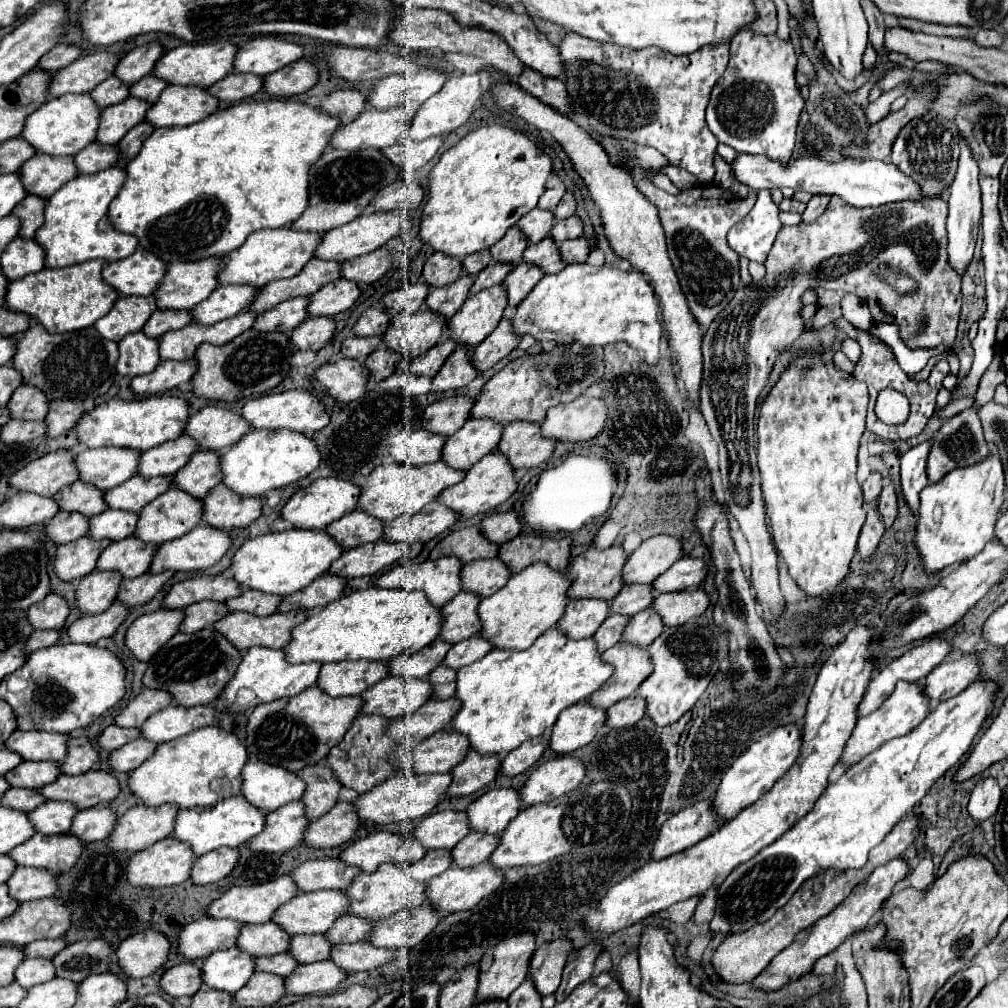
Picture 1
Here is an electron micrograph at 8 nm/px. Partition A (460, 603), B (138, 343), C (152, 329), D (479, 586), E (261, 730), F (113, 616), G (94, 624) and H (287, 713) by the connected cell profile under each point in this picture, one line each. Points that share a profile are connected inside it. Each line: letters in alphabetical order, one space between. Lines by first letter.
A
B
C
D
E H
F G

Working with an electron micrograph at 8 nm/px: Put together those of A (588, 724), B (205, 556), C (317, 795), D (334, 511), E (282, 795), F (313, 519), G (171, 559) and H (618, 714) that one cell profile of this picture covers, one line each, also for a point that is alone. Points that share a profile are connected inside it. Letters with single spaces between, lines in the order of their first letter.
A
B G
C
D F
E
H

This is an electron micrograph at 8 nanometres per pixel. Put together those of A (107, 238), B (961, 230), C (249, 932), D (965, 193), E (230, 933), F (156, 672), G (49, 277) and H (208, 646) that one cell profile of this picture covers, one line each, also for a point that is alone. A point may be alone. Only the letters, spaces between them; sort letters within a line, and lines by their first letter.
A
B D
C
E
F H
G

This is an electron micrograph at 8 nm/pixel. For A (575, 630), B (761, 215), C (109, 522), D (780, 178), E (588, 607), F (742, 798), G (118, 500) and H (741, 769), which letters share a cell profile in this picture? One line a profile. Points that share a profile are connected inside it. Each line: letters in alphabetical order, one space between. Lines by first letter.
A E
B
C
D
F H
G

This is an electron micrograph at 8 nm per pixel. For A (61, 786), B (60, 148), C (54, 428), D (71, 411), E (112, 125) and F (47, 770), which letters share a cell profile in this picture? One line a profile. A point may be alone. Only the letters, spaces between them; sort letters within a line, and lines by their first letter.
A
B
C D
E
F

